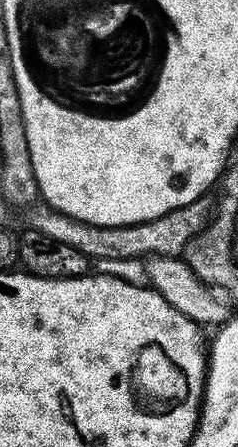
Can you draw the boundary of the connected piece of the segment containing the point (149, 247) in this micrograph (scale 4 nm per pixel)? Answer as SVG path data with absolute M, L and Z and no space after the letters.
M204 197L193 201L184 207L173 209L168 215L157 217L153 221L134 223L133 225L93 225L85 221L77 221L60 211L54 211L52 207L39 205L30 212L30 226L47 235L53 242L61 242L62 245L73 246L87 255L91 261L101 258L131 258L140 259L151 255L161 257L182 256L183 250L189 245L189 241L201 233L201 229L207 225L208 219L213 214L213 203L210 198Z

